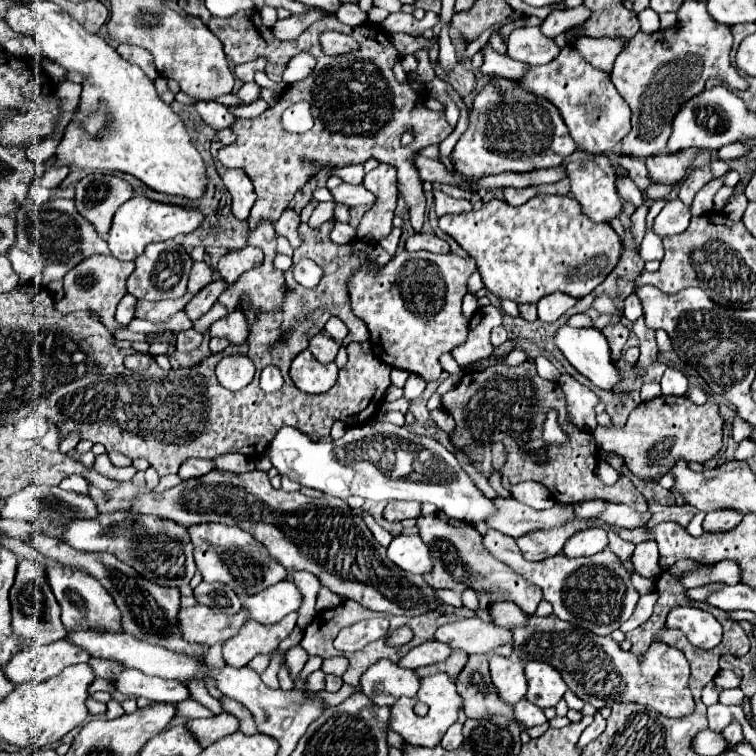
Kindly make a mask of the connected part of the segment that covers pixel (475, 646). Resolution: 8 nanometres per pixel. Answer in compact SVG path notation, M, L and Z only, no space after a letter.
M474 616L440 626L434 638L468 654L488 654L498 646L512 642L512 632Z

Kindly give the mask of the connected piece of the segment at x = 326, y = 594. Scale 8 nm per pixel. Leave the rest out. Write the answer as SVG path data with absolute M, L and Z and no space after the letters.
M320 588L318 590L318 600L316 600L316 610L318 612L320 610L330 610L330 608L334 608L338 604L340 604L340 596L338 594L330 592L328 588Z

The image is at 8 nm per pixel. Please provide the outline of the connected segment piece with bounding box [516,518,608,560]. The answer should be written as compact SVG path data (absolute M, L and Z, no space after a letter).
M572 520L570 524L564 524L562 528L552 528L546 532L530 532L526 536L516 538L518 548L522 550L526 560L544 560L558 552L562 552L564 542L578 530L584 530L588 526L608 526L608 524L586 524L584 520Z

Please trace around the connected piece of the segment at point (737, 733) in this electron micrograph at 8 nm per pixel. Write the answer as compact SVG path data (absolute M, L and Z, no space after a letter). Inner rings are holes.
M732 722L722 730L722 734L724 734L724 738L728 740L728 746L732 748L732 744L738 744L738 740L744 740L742 738L742 728L740 728L740 724L738 722ZM732 738L738 738L738 740L732 740Z

